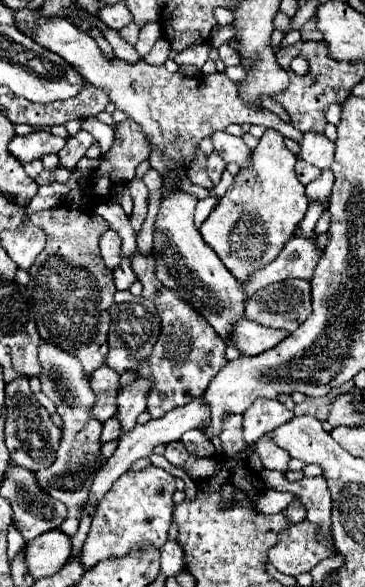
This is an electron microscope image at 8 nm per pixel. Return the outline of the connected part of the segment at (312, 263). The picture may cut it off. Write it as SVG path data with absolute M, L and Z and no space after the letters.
M320 234L314 242L308 244L306 238L300 236L290 238L290 242L280 252L280 258L250 276L250 280L244 284L246 296L252 296L256 290L264 288L270 282L282 282L288 278L310 280L324 250L324 244L328 244L328 234Z

